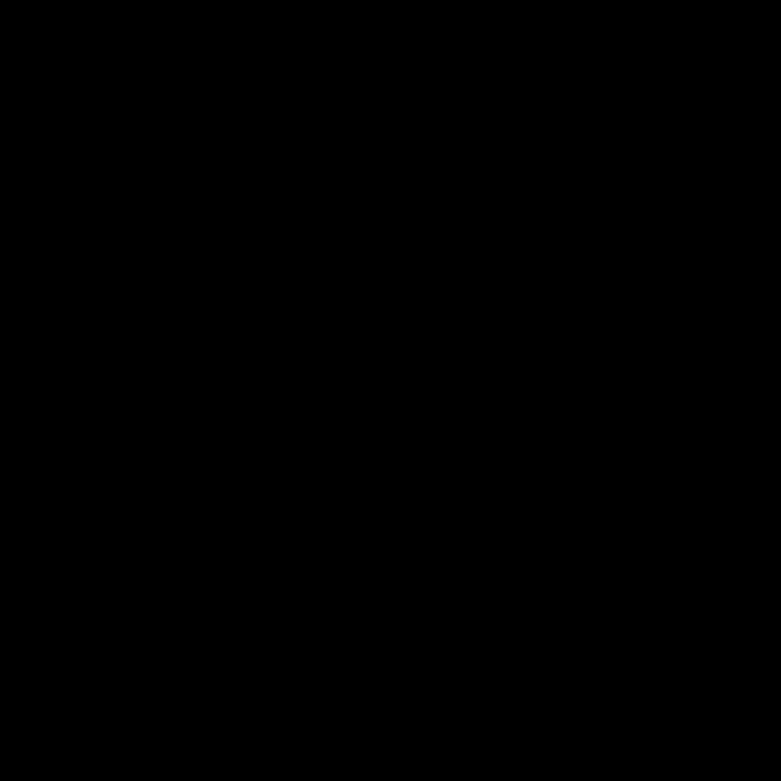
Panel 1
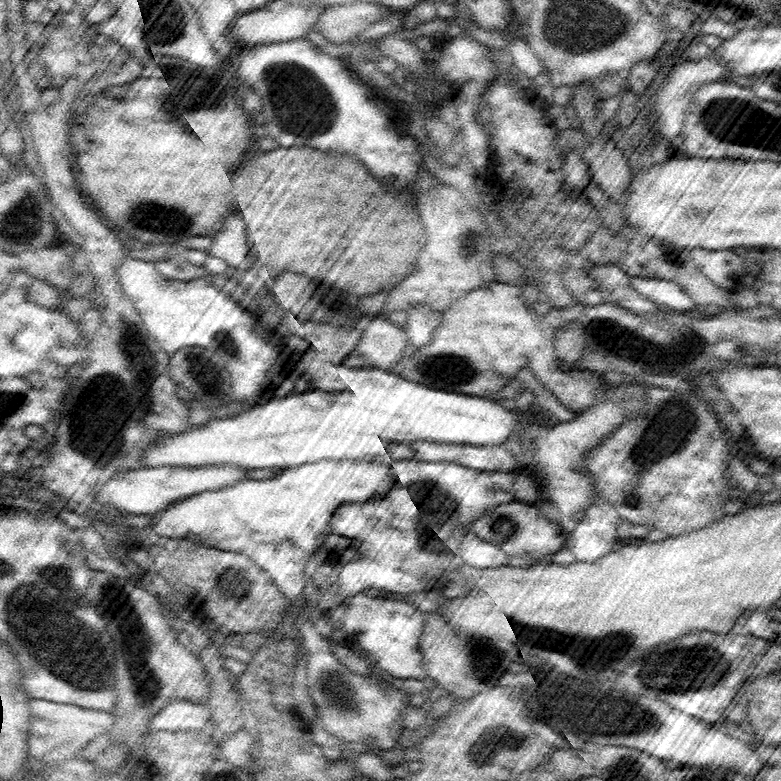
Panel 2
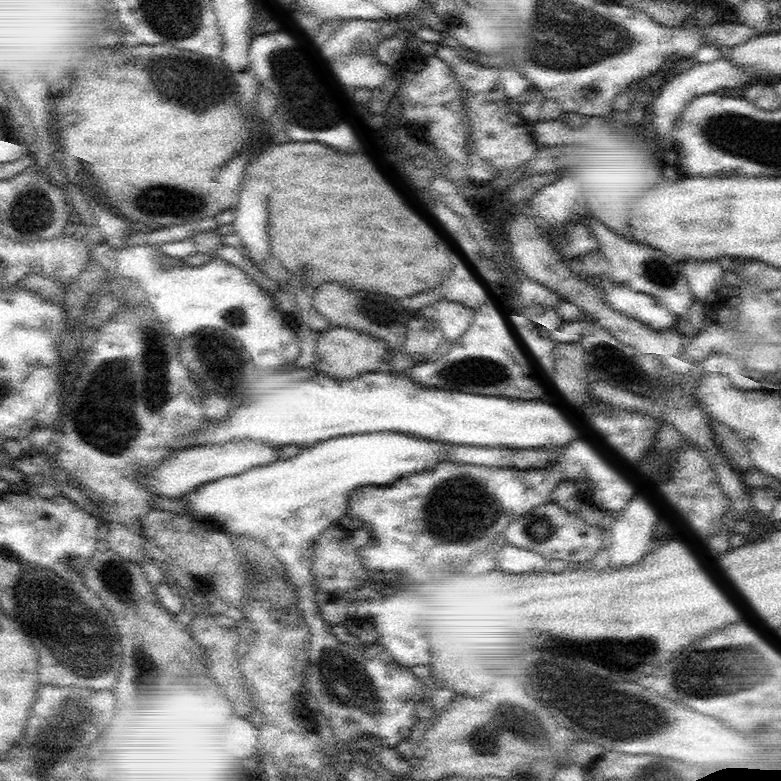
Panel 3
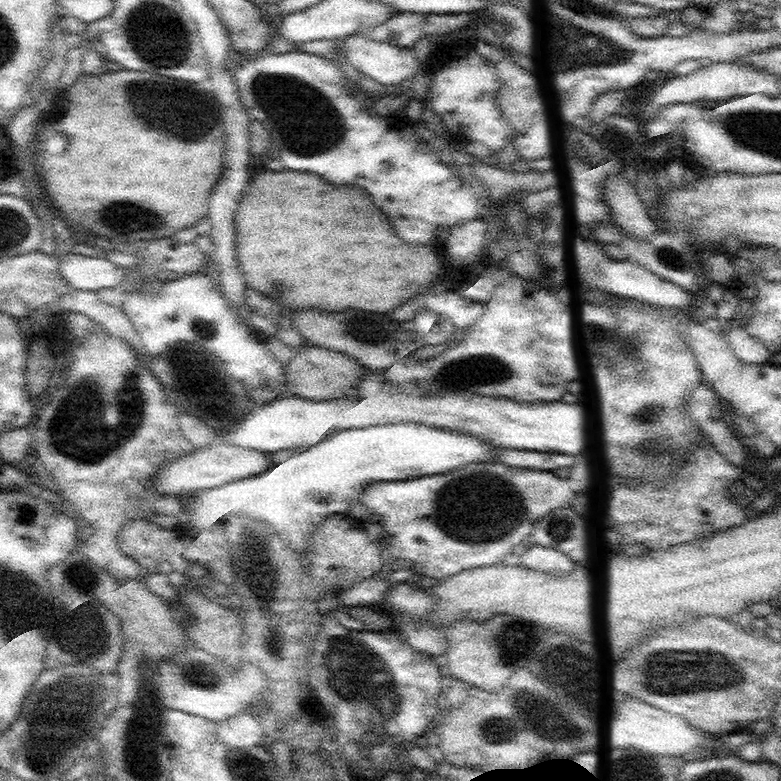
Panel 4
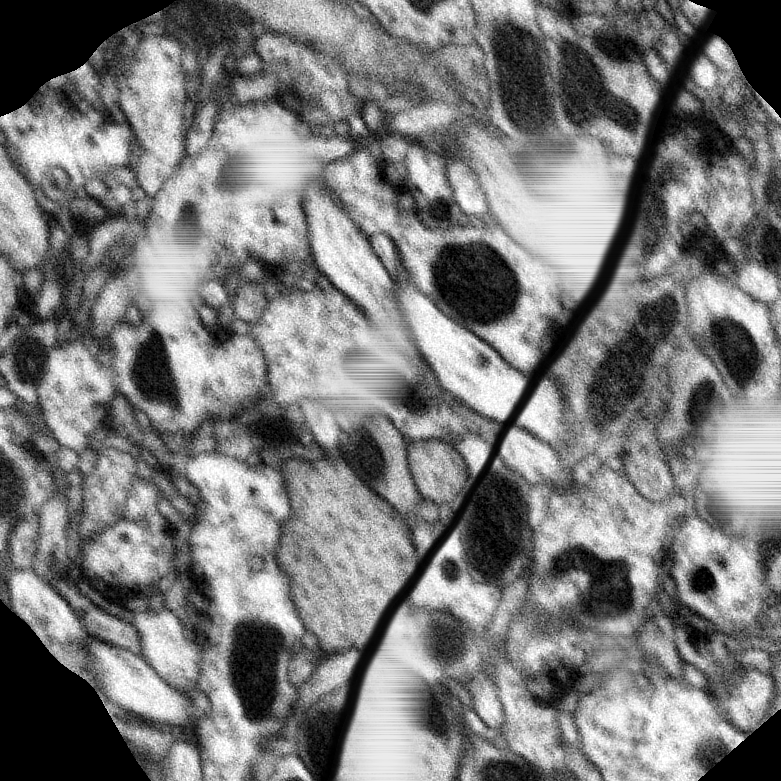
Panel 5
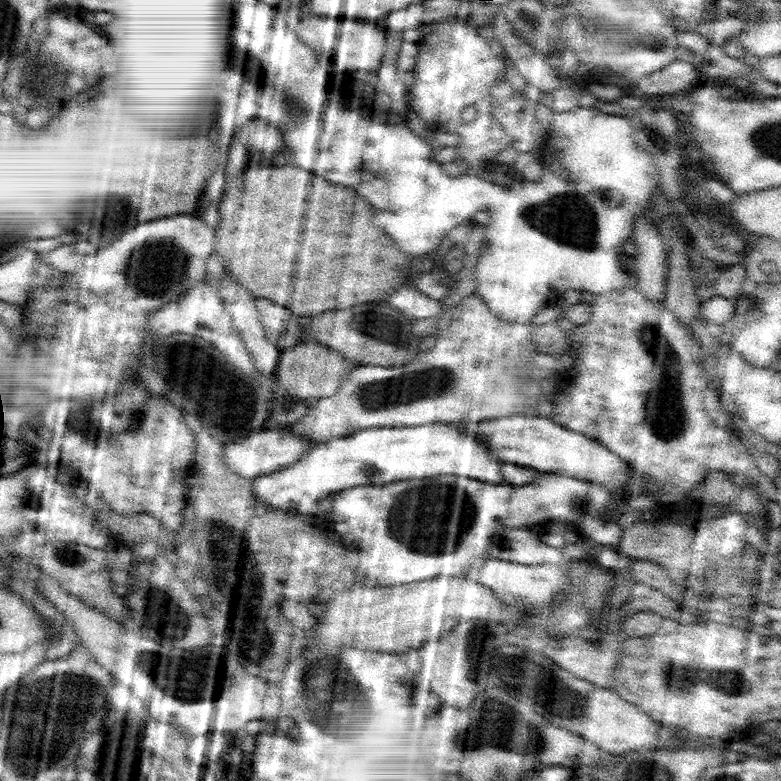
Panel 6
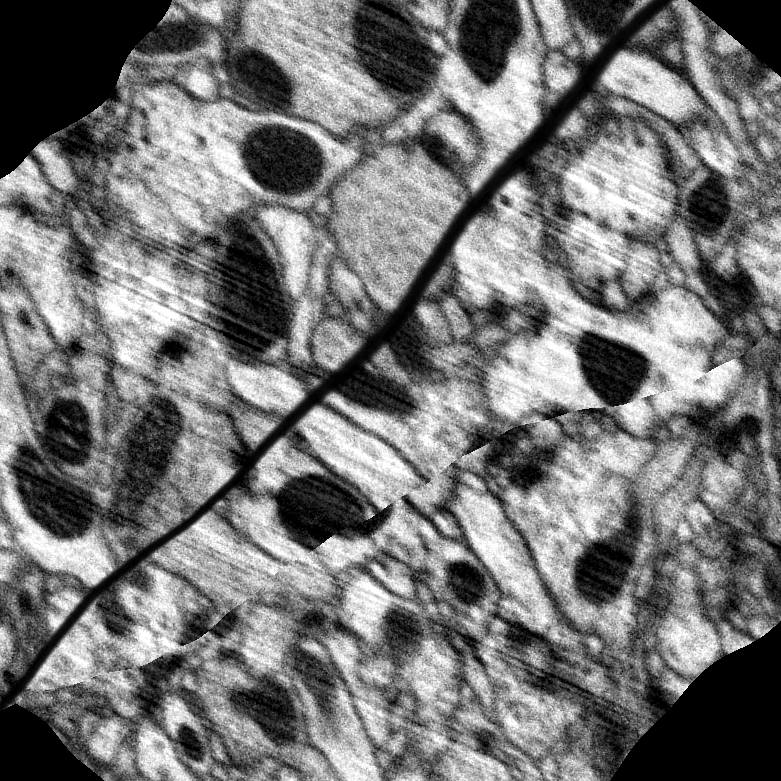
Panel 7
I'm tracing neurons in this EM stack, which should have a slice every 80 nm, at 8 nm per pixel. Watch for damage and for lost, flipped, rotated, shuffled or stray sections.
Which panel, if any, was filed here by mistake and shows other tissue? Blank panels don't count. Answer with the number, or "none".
none

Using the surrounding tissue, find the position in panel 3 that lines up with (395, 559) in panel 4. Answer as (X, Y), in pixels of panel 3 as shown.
(381, 566)

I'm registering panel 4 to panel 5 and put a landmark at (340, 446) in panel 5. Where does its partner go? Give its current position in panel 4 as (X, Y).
(405, 318)

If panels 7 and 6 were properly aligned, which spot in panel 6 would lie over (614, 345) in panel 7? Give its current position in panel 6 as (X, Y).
(550, 200)

